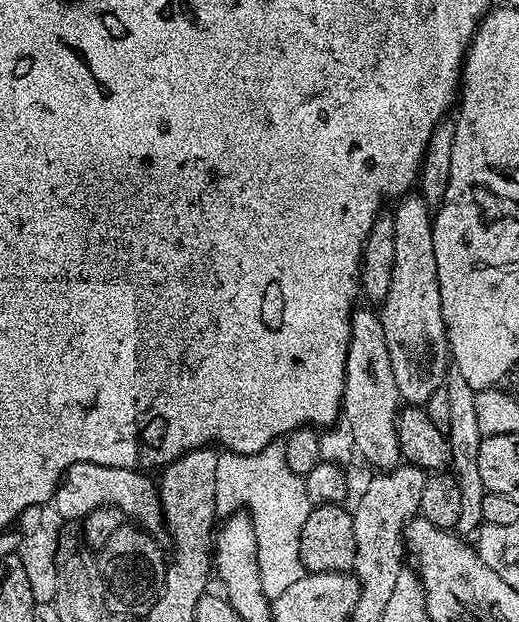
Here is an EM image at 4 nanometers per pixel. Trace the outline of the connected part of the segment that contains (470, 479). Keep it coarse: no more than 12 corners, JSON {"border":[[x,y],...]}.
{"border":[[457,375],[445,388],[450,466],[461,487],[454,532],[467,539],[483,524],[485,490],[477,468],[483,436],[477,391]]}

